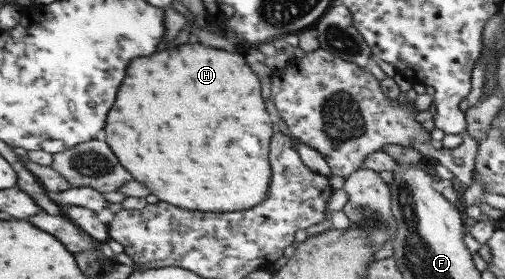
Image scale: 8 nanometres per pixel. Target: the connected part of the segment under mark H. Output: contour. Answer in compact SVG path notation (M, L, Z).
M183 44L139 58L127 72L117 106L111 110L107 122L106 141L115 148L115 156L123 160L123 166L135 180L143 182L161 200L194 211L235 212L262 202L271 174L267 150L271 136L279 128L276 118L271 116L271 108L267 108L267 100L263 100L263 80L247 64L247 56L203 44Z

